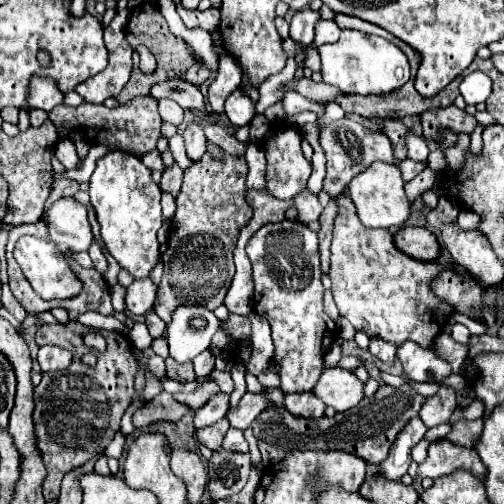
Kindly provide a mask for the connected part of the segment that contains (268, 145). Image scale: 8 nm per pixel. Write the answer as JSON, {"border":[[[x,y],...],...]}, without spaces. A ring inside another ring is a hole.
{"border":[[[278,126],[270,138],[262,140],[262,146],[264,146],[264,152],[266,152],[266,160],[268,160],[266,186],[272,192],[272,196],[276,196],[280,200],[294,198],[298,192],[302,192],[306,188],[306,182],[310,178],[312,164],[310,164],[310,160],[304,158],[300,142],[302,142],[300,130],[284,128],[284,126]]]}

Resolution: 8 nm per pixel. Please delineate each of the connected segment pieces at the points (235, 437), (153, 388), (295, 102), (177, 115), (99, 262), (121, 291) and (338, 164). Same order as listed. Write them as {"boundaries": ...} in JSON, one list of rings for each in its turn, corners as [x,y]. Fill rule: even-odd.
{"boundaries":[[[[236,428],[228,430],[222,446],[224,446],[224,450],[232,450],[232,452],[248,452],[248,442],[244,438],[244,432],[236,430]]],[[[146,372],[146,390],[144,390],[144,398],[146,398],[146,400],[152,400],[152,398],[158,396],[160,392],[162,392],[160,382],[158,382],[150,372]]],[[[290,90],[290,92],[286,92],[286,96],[284,96],[284,110],[286,110],[288,116],[298,114],[298,112],[304,112],[304,110],[310,110],[310,112],[314,112],[314,114],[318,116],[318,120],[322,120],[326,106],[322,106],[322,104],[318,104],[318,102],[312,102],[312,100],[308,100],[306,96],[302,96],[302,94]]],[[[168,98],[158,100],[158,102],[160,102],[160,116],[162,116],[162,120],[166,120],[166,122],[172,122],[172,124],[180,126],[180,124],[182,124],[184,110],[182,110],[174,100],[168,100]]],[[[96,240],[92,242],[92,248],[88,250],[88,254],[90,254],[92,262],[94,262],[94,268],[96,268],[100,274],[104,274],[106,268],[108,268],[108,262],[106,262],[106,256],[104,256],[104,252],[102,252],[102,248],[100,248],[100,244],[98,244]]],[[[116,283],[110,290],[114,311],[124,313],[126,289]]],[[[342,118],[342,120],[336,120],[336,122],[330,122],[326,126],[322,126],[322,132],[320,132],[320,146],[324,148],[326,152],[326,158],[328,158],[328,174],[326,174],[326,180],[324,180],[324,190],[330,194],[330,196],[338,196],[342,194],[350,180],[364,172],[372,162],[376,160],[382,160],[382,162],[388,162],[388,164],[396,164],[400,170],[404,170],[404,180],[412,180],[414,176],[418,176],[426,164],[420,164],[420,162],[412,162],[412,160],[396,160],[394,154],[392,154],[392,146],[390,146],[390,140],[388,136],[384,134],[374,134],[370,130],[366,130],[364,126],[348,120],[348,118]],[[344,134],[354,134],[356,140],[348,140]],[[344,138],[344,140],[342,140]]]]}

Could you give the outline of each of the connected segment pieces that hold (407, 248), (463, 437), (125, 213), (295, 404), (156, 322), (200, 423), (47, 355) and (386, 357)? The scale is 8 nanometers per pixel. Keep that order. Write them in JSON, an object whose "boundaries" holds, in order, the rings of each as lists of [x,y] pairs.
{"boundaries":[[[[402,228],[394,234],[396,246],[416,260],[438,260],[442,246],[428,228]]],[[[480,418],[480,420],[472,420],[472,422],[460,420],[460,422],[452,424],[452,432],[448,434],[448,440],[456,442],[456,444],[462,444],[462,446],[474,446],[476,436],[478,436],[478,434],[482,432],[482,428],[484,428],[482,422],[484,422],[484,420]]],[[[110,150],[98,158],[96,170],[90,178],[90,202],[100,222],[100,234],[108,252],[116,262],[126,268],[134,278],[144,278],[158,262],[158,238],[156,232],[162,226],[160,212],[160,188],[152,180],[150,170],[138,156],[124,150]]],[[[300,392],[300,394],[284,394],[284,406],[296,414],[296,416],[304,416],[304,418],[320,418],[324,414],[324,402],[316,400],[316,396],[312,396],[312,392]]],[[[148,312],[148,314],[146,314],[146,326],[148,326],[148,330],[150,330],[150,336],[152,336],[152,338],[160,338],[160,336],[164,336],[166,324],[158,318],[158,314],[156,314],[156,312]]],[[[224,392],[216,394],[204,408],[196,410],[194,412],[194,426],[196,428],[204,428],[204,426],[212,426],[218,420],[222,420],[226,416],[226,412],[228,412],[228,406],[230,406],[228,398],[230,396],[224,394]]],[[[42,346],[38,352],[38,362],[42,366],[42,372],[66,370],[74,362],[74,354],[70,354],[68,350],[62,350],[58,346]]],[[[372,340],[370,342],[370,354],[374,358],[378,358],[382,364],[386,364],[388,368],[394,368],[396,364],[396,346],[394,344],[388,344],[384,340]]]]}

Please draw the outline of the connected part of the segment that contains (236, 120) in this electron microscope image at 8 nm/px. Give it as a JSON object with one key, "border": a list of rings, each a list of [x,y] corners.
{"border":[[[234,90],[224,104],[224,114],[234,126],[244,126],[254,118],[254,102],[240,90]]]}

